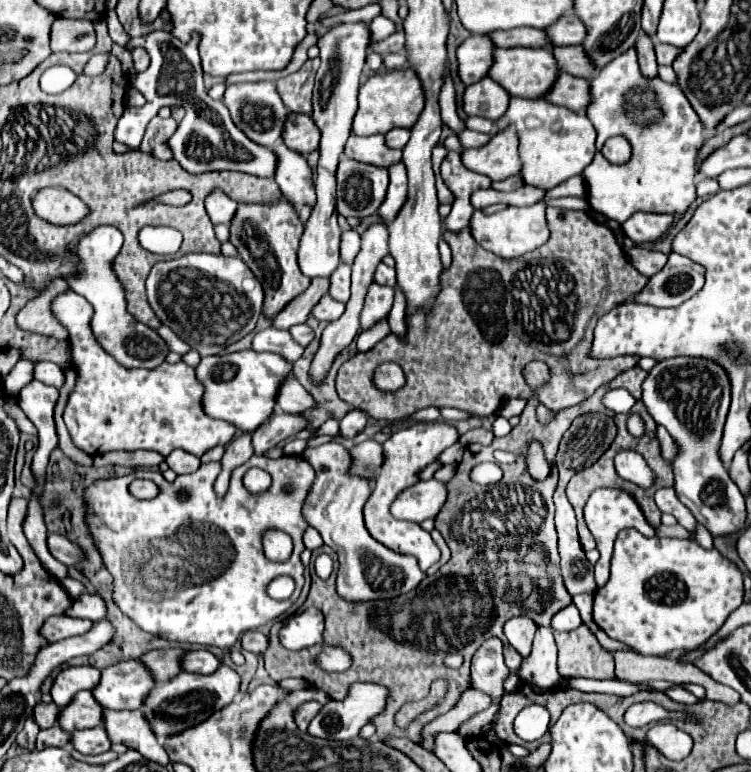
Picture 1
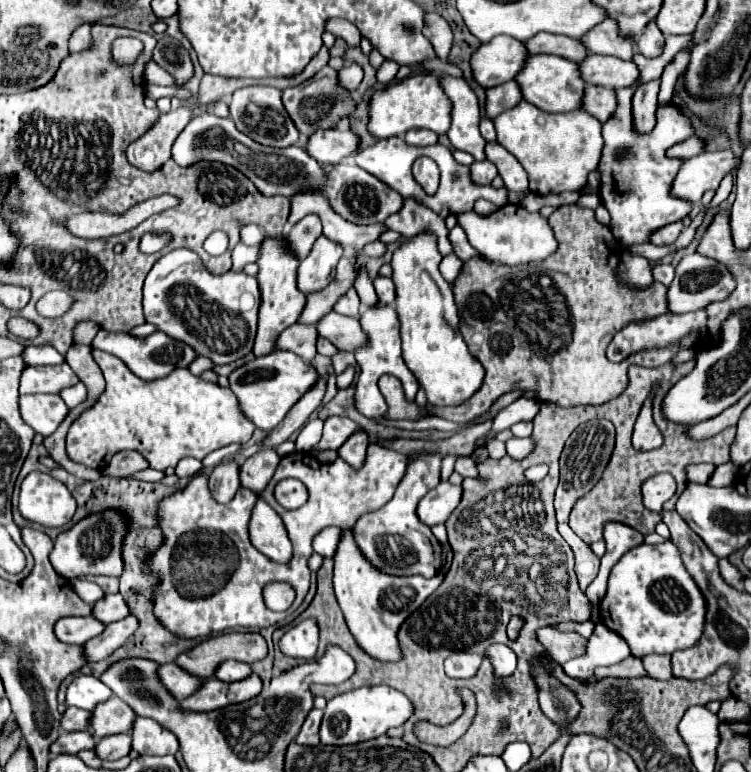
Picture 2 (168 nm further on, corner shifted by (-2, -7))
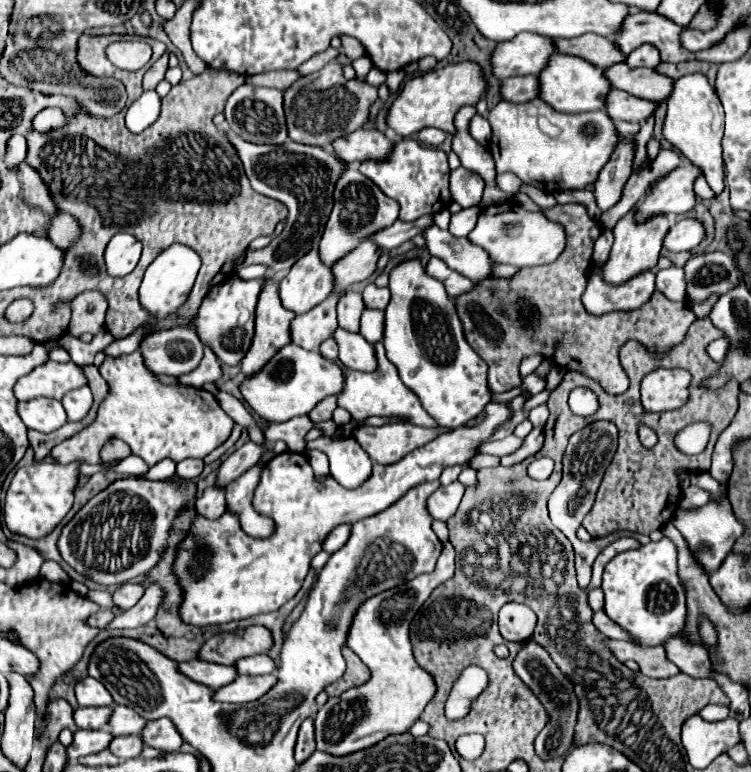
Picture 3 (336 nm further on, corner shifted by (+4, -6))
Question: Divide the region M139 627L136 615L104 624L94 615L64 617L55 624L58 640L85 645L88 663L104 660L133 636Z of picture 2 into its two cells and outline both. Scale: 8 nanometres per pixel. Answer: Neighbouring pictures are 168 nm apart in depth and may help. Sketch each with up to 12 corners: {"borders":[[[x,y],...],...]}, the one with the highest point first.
{"borders":[[[94,615],[64,617],[55,633],[65,644],[85,645],[106,626]],[[136,615],[107,624],[85,643],[88,663],[104,660],[133,636]]]}

